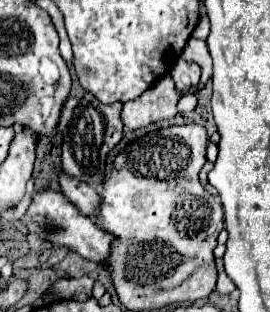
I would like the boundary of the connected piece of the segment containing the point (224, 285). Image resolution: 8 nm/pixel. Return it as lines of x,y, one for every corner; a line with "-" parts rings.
217,258
217,270
219,270
219,280
217,280
217,292
219,294
231,294
235,290
235,284
231,282
231,278
225,274
223,270
223,260

